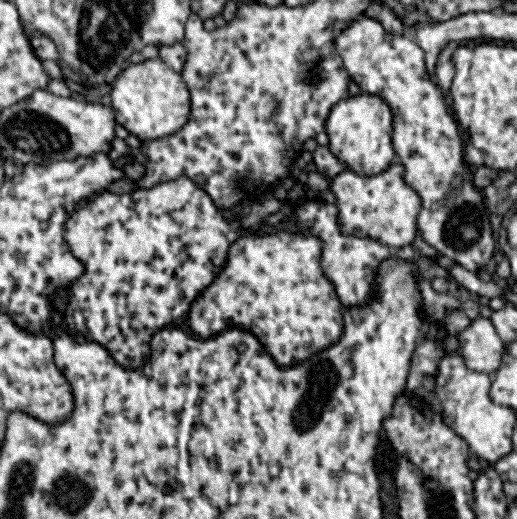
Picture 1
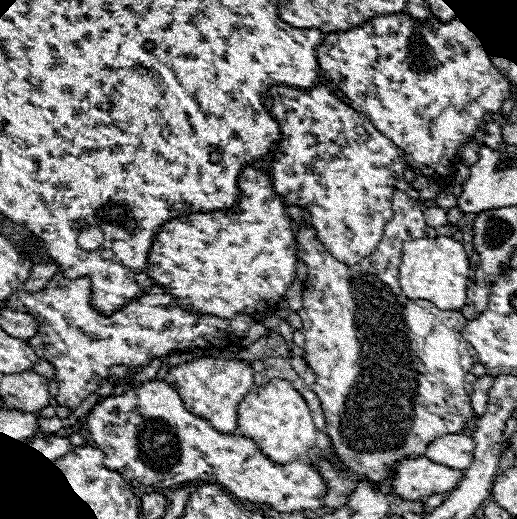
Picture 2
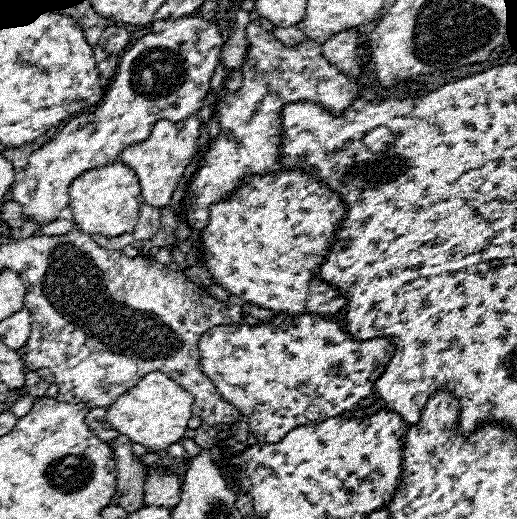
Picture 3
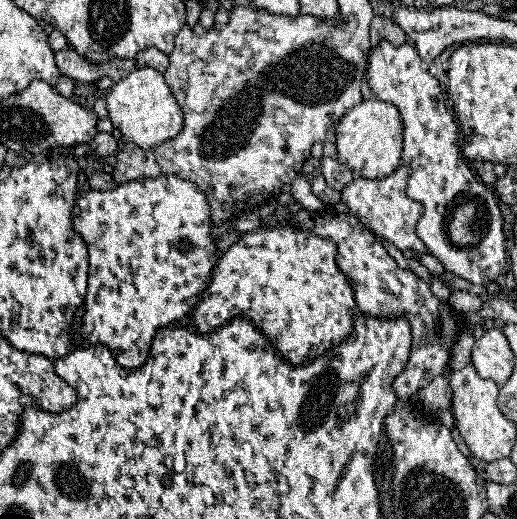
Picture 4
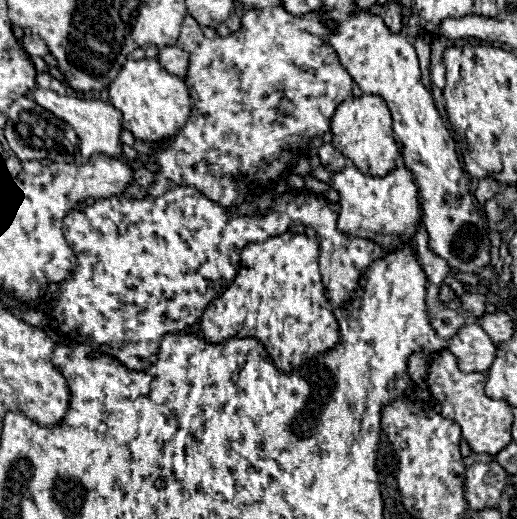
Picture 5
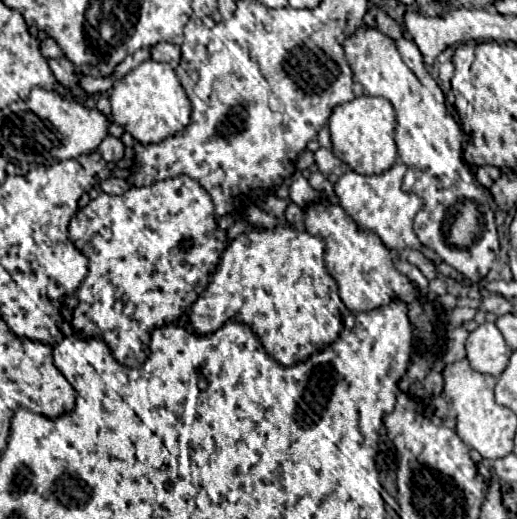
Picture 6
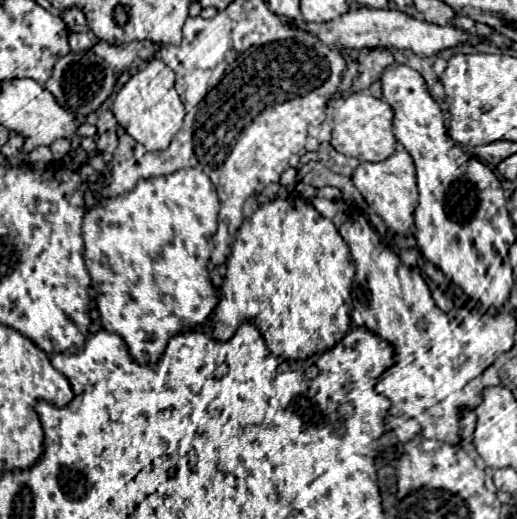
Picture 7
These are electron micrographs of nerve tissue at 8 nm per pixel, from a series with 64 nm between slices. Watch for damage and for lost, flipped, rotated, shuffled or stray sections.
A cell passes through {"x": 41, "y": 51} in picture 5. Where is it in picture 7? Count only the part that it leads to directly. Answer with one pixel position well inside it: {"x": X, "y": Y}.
{"x": 75, "y": 21}

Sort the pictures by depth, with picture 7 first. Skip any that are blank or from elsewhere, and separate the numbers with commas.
7, 2, 3, 4, 6, 1, 5

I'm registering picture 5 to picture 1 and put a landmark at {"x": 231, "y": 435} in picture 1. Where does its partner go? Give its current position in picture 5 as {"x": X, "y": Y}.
{"x": 231, "y": 431}

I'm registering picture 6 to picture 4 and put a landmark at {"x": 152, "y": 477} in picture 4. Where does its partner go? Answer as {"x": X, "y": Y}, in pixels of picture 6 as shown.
{"x": 156, "y": 479}

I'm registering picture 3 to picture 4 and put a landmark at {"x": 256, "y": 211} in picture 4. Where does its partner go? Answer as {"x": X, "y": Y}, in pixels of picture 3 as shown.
{"x": 204, "y": 286}

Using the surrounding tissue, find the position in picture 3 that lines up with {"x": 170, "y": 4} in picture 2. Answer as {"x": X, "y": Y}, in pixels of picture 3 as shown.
{"x": 507, "y": 298}

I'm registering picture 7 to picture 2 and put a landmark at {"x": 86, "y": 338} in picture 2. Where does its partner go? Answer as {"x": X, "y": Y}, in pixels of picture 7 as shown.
{"x": 435, "y": 353}

